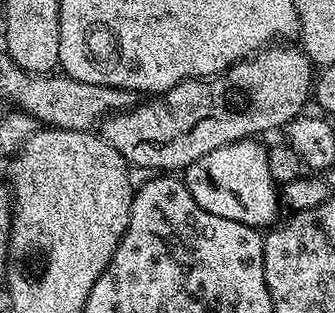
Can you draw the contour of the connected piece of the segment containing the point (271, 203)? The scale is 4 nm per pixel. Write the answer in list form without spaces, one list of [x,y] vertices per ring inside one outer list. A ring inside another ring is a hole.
[[[255,138],[239,139],[230,145],[222,145],[222,149],[214,149],[214,153],[206,153],[206,157],[198,157],[198,161],[186,168],[182,178],[194,201],[218,217],[257,229],[271,228],[277,222],[276,210],[281,210],[282,199],[268,168],[265,144]]]

